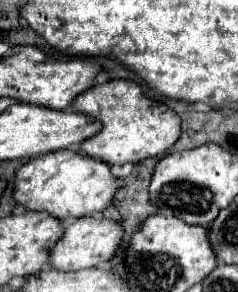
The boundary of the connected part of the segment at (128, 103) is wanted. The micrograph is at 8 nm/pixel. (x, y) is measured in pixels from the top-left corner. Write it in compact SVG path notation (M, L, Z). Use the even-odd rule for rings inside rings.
M113 79L103 85L95 85L77 95L71 107L101 123L101 131L85 139L79 147L79 153L101 159L111 167L125 163L135 165L147 157L161 155L179 139L179 117L167 105L145 97L141 87L127 79Z

